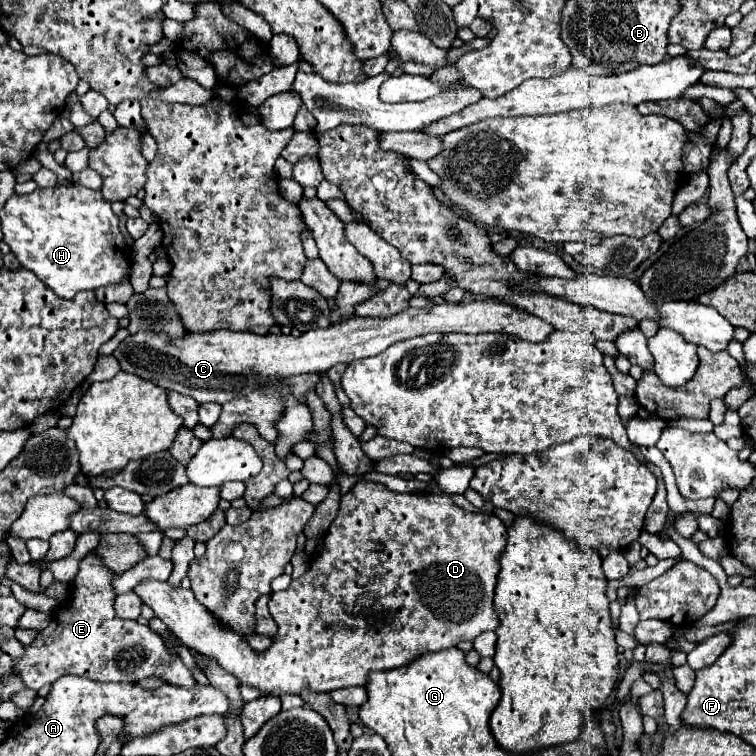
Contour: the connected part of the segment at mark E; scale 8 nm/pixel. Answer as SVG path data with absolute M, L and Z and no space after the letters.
M95 550L87 552L69 586L69 598L53 610L49 626L37 634L33 644L25 648L23 656L13 660L13 674L19 676L27 688L39 690L45 684L57 682L65 674L87 676L89 680L99 682L135 682L151 678L155 658L171 658L157 632L115 614L113 578L115 572L95 556Z

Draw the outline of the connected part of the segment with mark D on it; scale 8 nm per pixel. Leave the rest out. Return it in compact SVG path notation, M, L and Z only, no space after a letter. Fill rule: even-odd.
M357 480L355 486L341 498L341 506L337 512L337 518L331 522L327 534L323 536L323 550L313 558L309 570L293 580L289 584L287 590L283 592L275 592L271 594L269 600L269 610L273 620L279 626L277 638L273 640L273 646L263 652L263 654L255 654L247 640L243 640L243 636L235 636L235 632L223 628L213 616L211 612L207 612L193 596L191 590L185 588L175 588L169 586L167 582L159 582L159 580L143 580L141 584L137 584L137 588L133 590L143 604L147 604L155 616L159 620L163 620L163 624L167 624L169 632L175 634L183 644L187 644L189 648L195 648L197 652L211 656L219 662L221 668L225 668L229 674L233 674L241 684L249 684L249 686L257 686L263 690L263 694L271 694L271 696L279 696L281 692L289 692L289 694L299 694L303 688L313 690L313 692L333 692L339 688L349 688L349 686L367 686L369 680L369 672L373 670L391 670L391 668L399 668L399 666L407 666L413 660L417 660L423 654L429 652L441 652L445 648L453 648L463 640L475 640L481 632L487 630L495 630L499 626L499 618L495 614L495 606L493 606L493 592L495 592L495 584L497 584L497 574L501 570L499 564L499 556L505 550L505 538L507 538L507 528L505 524L497 518L497 516L489 516L489 514L475 514L475 512L467 512L463 508L459 508L449 496L437 496L437 494L429 494L429 492L409 492L409 494L399 494L399 492L391 492L387 486L377 484L377 482L369 482L369 480ZM369 616L375 616L375 624L367 622Z

